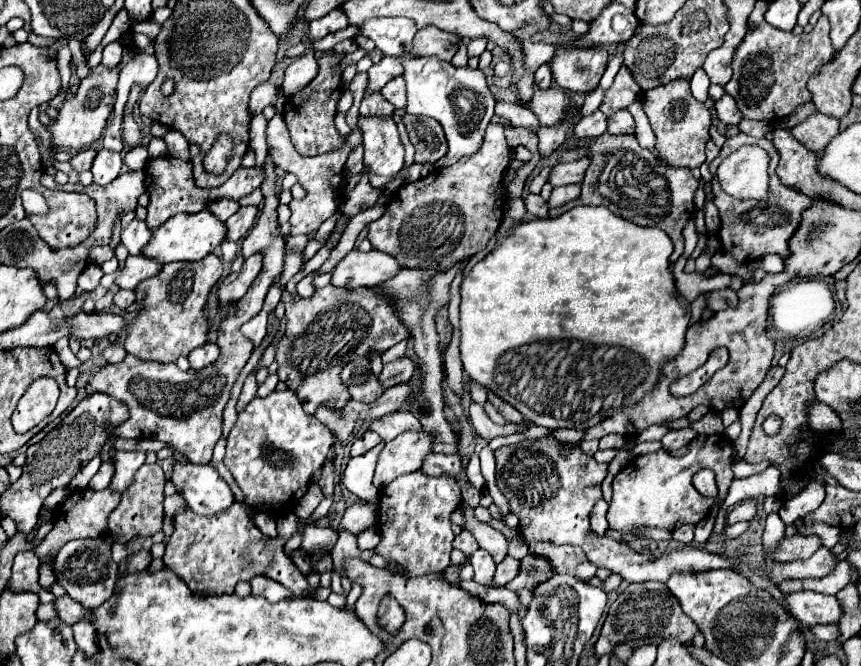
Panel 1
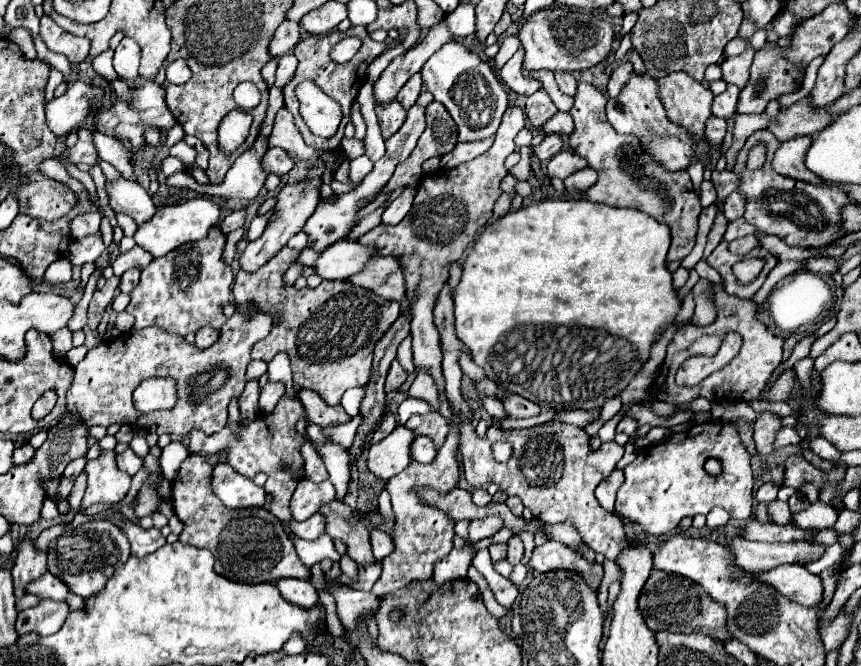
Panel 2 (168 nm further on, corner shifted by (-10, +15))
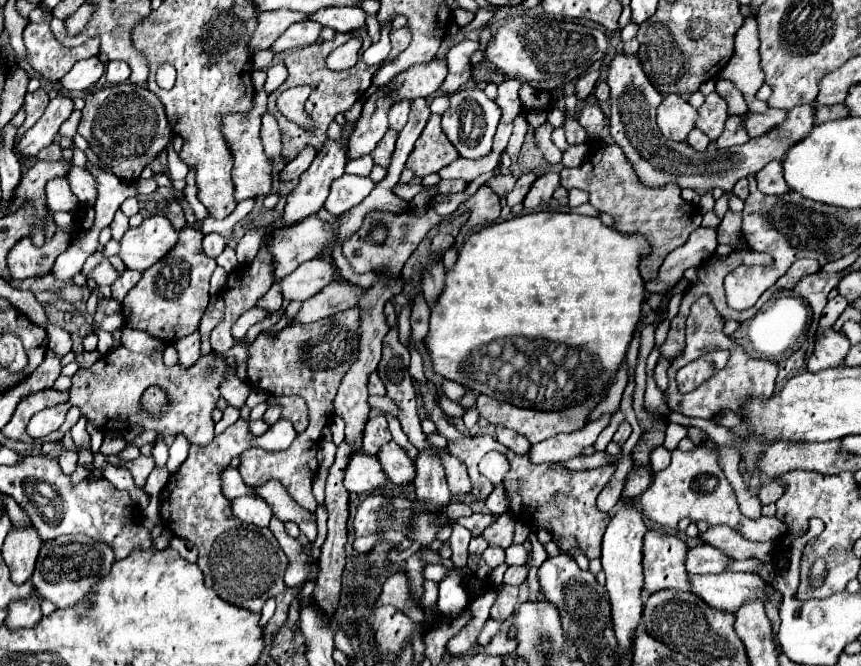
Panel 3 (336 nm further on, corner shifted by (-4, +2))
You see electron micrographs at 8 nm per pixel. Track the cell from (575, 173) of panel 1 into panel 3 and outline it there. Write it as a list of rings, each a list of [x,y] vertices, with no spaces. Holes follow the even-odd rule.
[[[544,173],[544,175],[540,175],[532,183],[532,189],[528,191],[528,195],[524,199],[524,207],[532,209],[532,207],[538,207],[540,203],[546,203],[548,199],[552,199],[552,193],[558,187],[560,187],[560,175],[558,173]]]

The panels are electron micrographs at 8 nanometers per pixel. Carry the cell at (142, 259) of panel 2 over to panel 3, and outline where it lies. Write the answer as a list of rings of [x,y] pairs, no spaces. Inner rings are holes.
[[[104,259],[88,277],[92,277],[98,285],[112,285],[120,275],[122,275],[122,271],[114,269],[114,267],[110,265],[110,261]]]

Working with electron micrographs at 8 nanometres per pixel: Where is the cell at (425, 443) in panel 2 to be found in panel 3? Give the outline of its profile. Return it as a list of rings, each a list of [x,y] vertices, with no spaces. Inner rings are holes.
[[[390,441],[378,451],[380,463],[384,465],[384,473],[396,485],[412,483],[416,477],[416,465],[408,457],[408,451],[402,449],[398,443]]]

